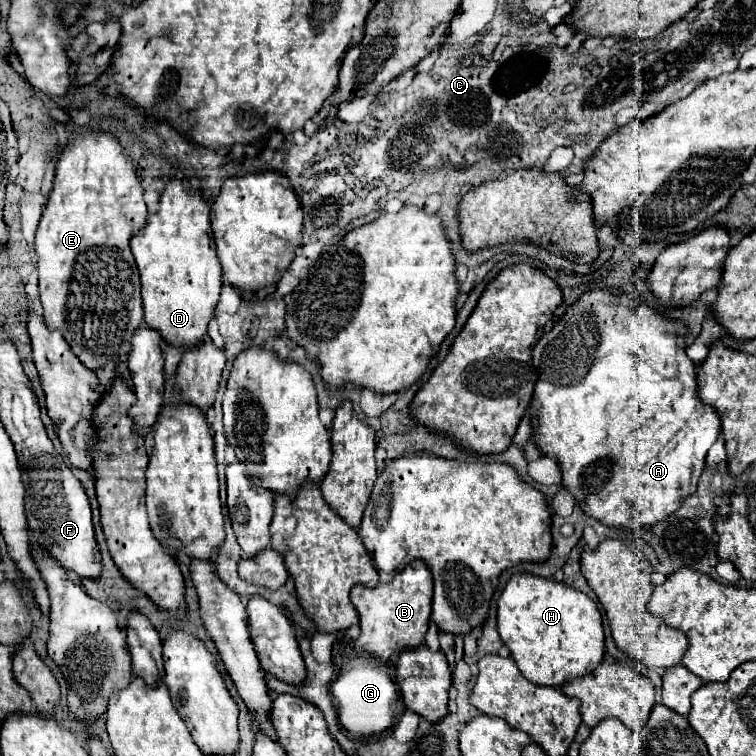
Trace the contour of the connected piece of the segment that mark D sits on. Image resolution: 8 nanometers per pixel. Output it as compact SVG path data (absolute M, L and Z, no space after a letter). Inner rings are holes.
M171 177L159 197L159 211L157 215L151 213L143 229L139 229L131 237L131 251L135 255L139 273L141 273L141 287L143 287L143 309L145 309L145 323L157 329L163 339L177 347L191 347L203 341L207 331L207 323L215 313L219 291L221 291L221 265L215 253L215 241L211 231L211 207L205 199L201 189L189 189L185 181Z

